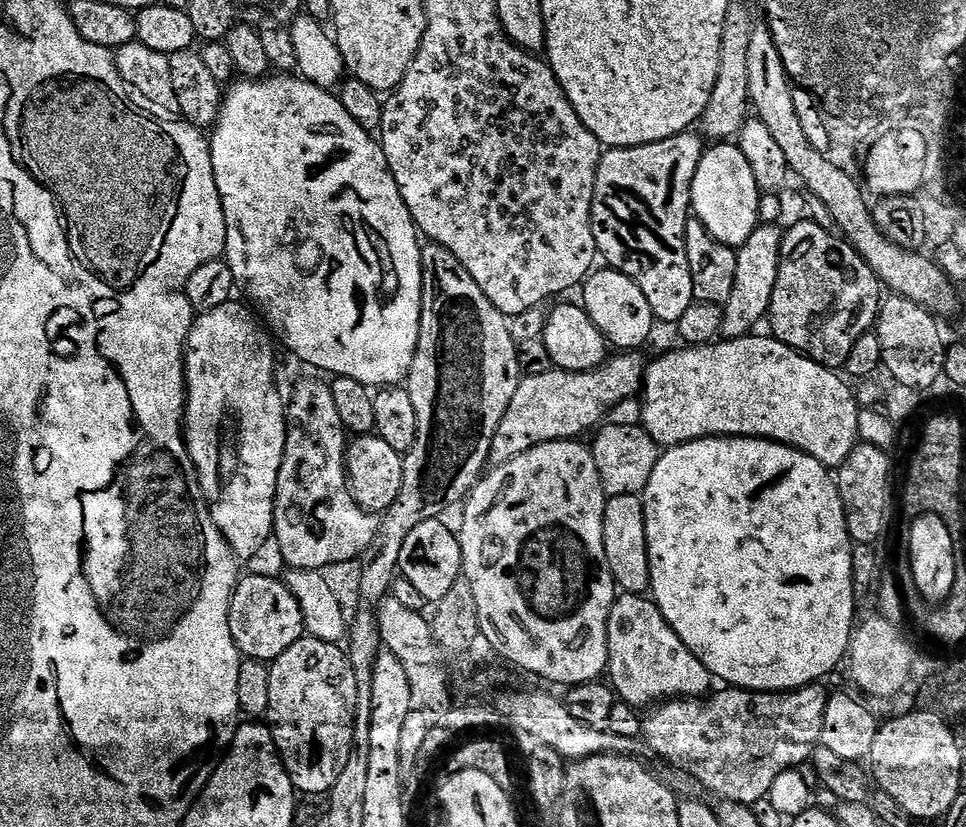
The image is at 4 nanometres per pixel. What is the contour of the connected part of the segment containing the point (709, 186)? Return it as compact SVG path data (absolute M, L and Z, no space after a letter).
M720 144L705 151L691 183L691 213L703 220L713 240L738 250L760 225L760 182L756 169L739 145Z

